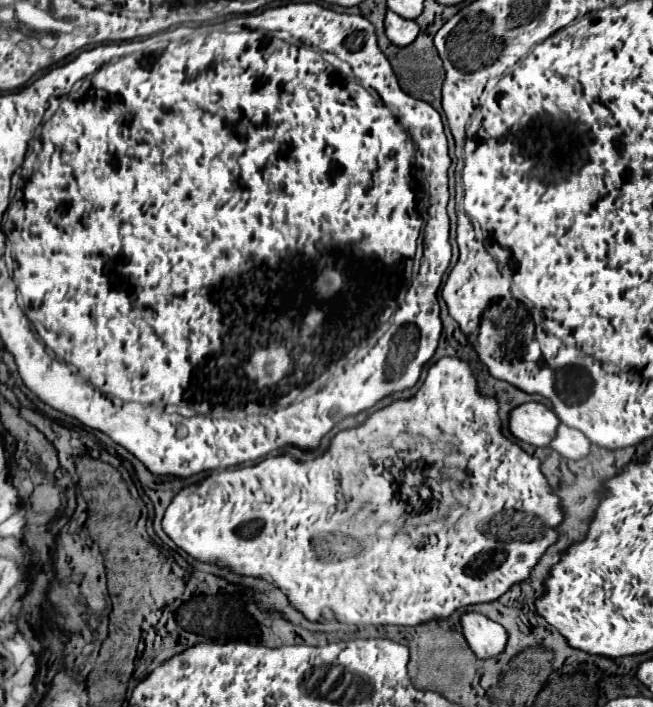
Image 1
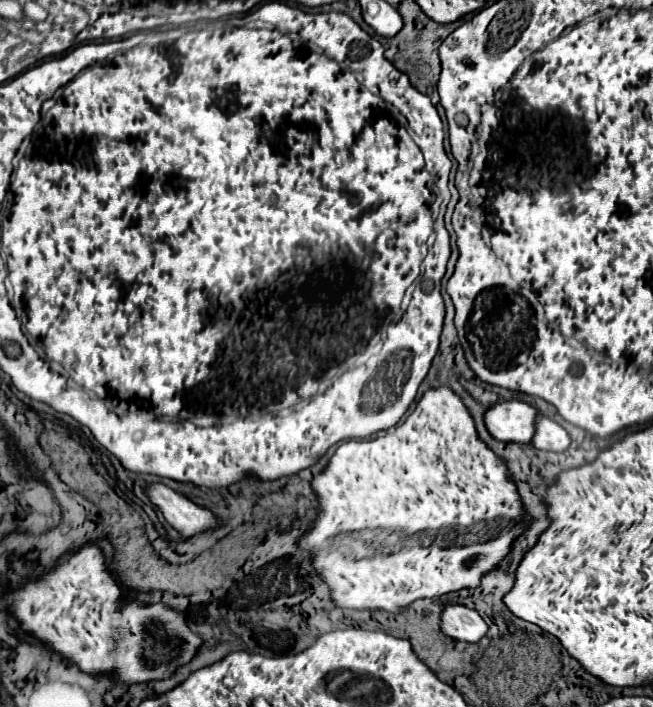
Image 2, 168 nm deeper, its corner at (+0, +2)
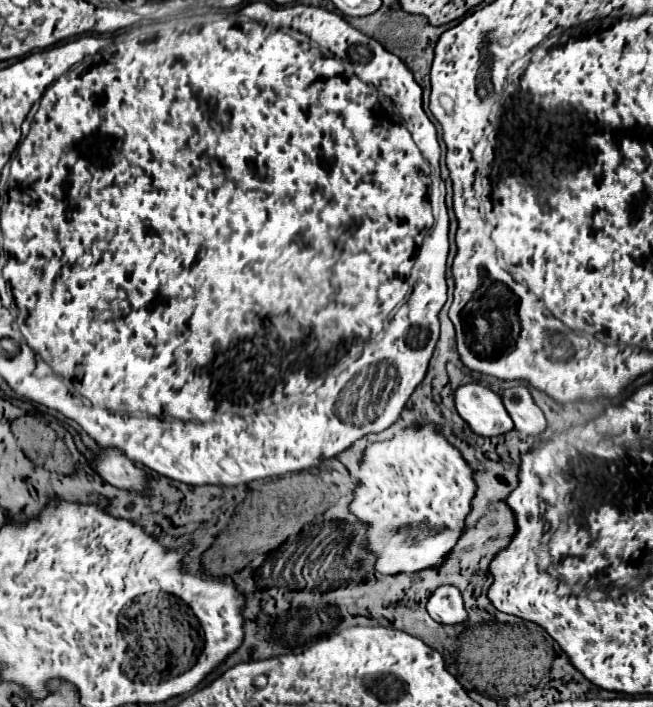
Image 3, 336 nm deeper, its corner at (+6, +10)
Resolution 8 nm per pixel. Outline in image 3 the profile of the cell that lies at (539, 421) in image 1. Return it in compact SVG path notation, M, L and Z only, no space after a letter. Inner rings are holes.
M468 383L456 389L456 409L470 429L482 437L498 437L514 429L512 417L502 405L502 395L482 387L480 383Z

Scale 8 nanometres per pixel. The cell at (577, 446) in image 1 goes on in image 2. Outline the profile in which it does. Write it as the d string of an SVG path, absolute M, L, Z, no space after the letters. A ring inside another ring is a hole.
M538 415L536 423L534 423L534 437L532 437L532 445L536 449L542 451L554 451L554 453L562 453L568 449L570 445L570 435L566 433L564 427L560 427L556 421Z

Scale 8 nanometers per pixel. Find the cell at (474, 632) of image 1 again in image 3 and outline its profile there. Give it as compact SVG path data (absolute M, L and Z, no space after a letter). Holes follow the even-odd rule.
M444 585L438 587L428 599L428 613L434 621L442 625L458 625L468 619L466 607L462 603L462 595L456 587Z

